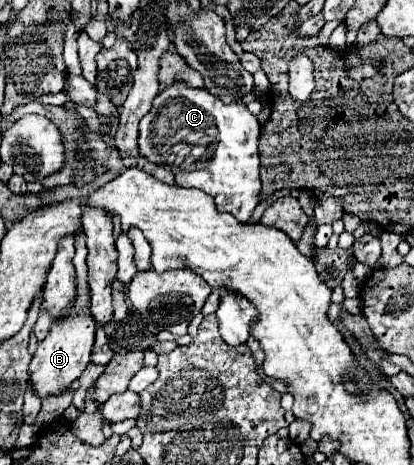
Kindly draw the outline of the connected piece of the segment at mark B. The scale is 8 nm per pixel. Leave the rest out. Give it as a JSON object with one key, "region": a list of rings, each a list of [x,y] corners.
{"region":[[[74,307],[70,309],[70,315],[66,315],[66,319],[56,319],[52,323],[48,337],[38,345],[30,361],[30,383],[40,399],[64,393],[82,375],[82,371],[90,363],[94,333],[96,333],[96,323],[94,319],[90,319],[90,313],[76,315]]]}

